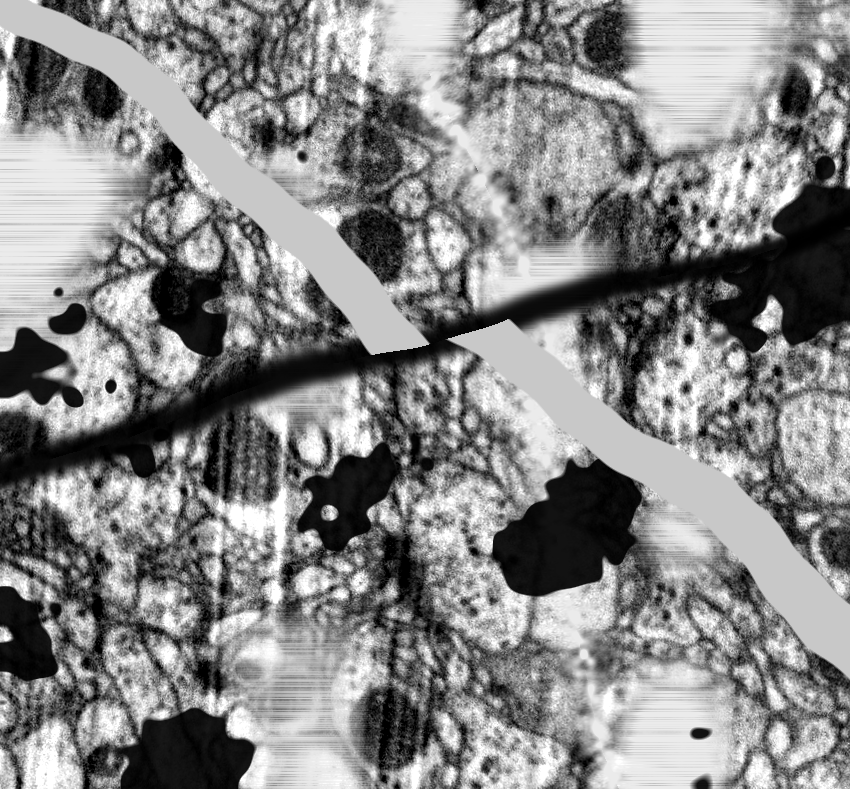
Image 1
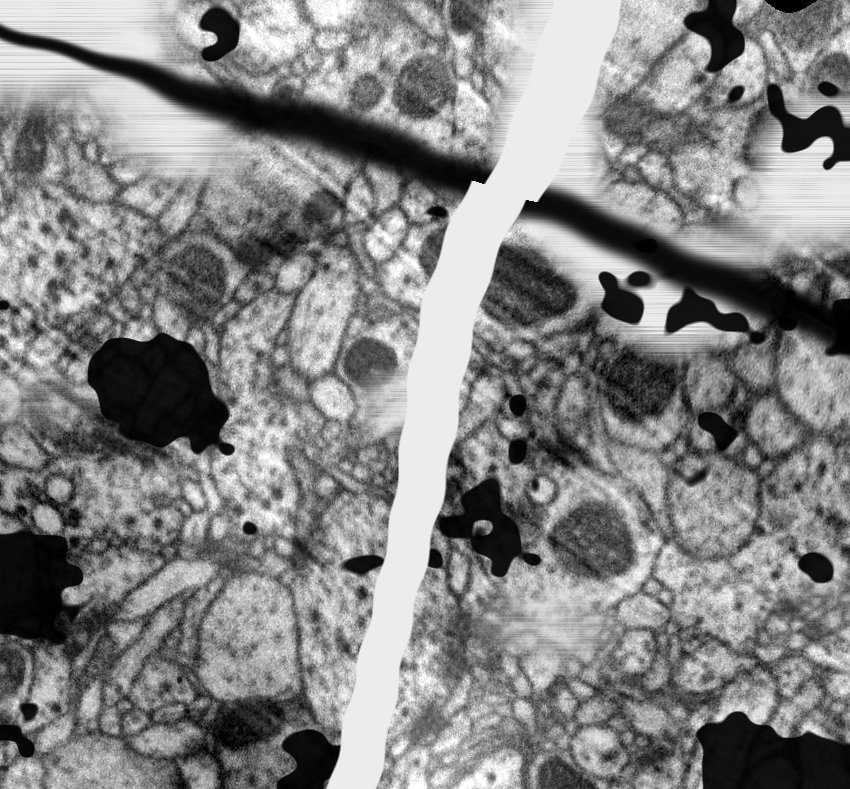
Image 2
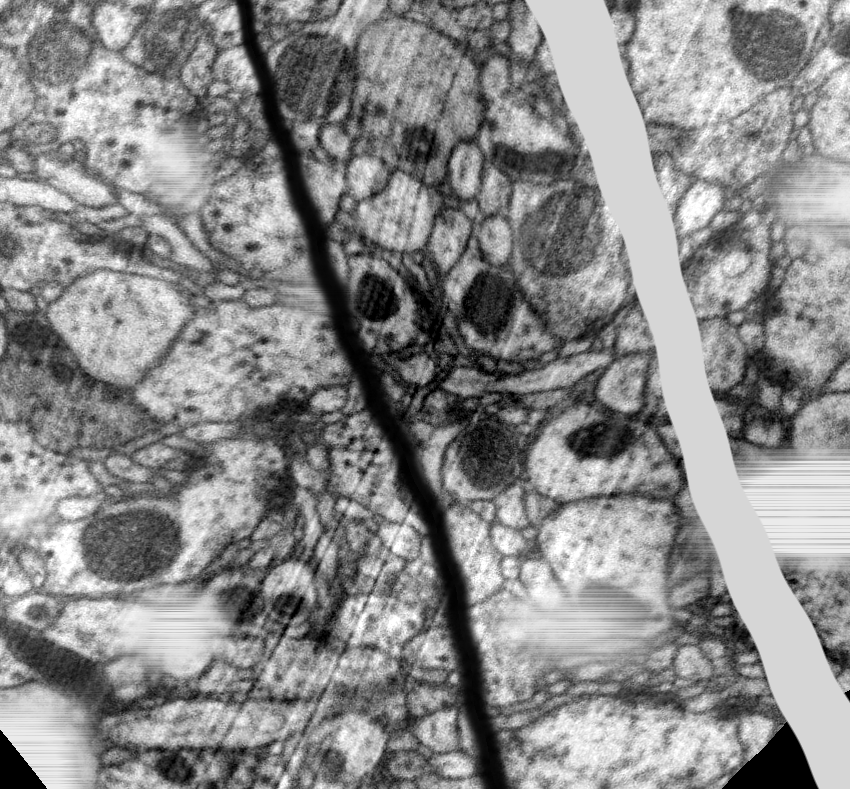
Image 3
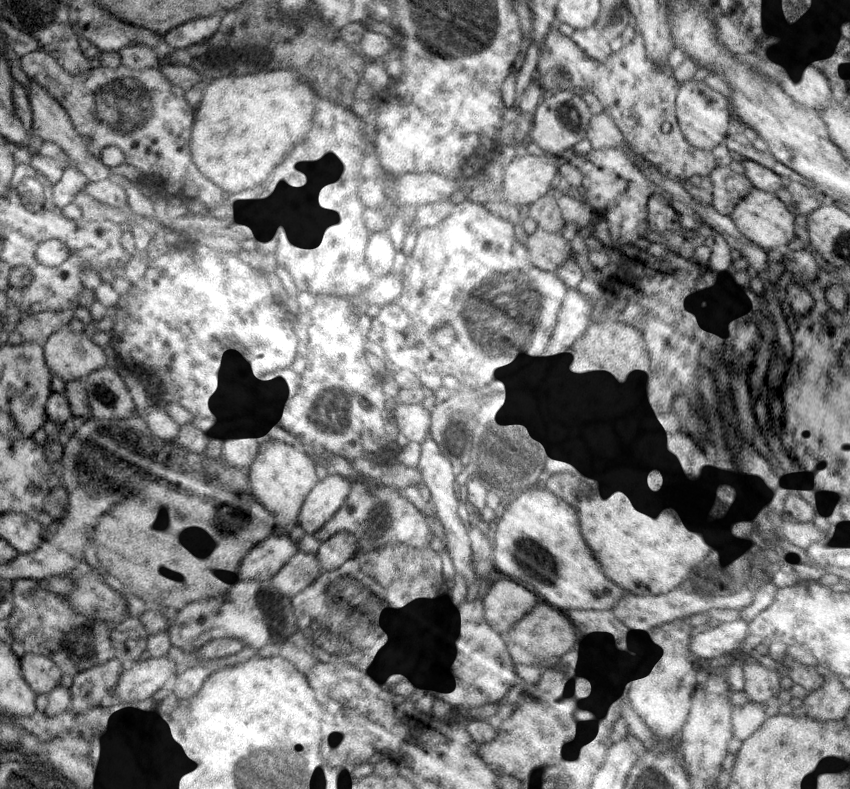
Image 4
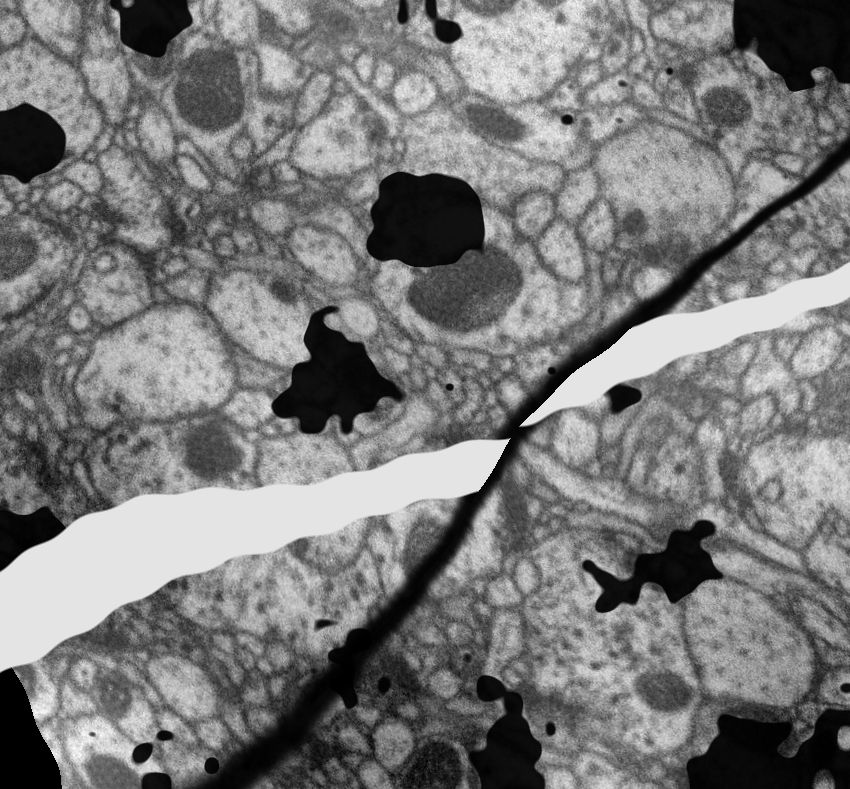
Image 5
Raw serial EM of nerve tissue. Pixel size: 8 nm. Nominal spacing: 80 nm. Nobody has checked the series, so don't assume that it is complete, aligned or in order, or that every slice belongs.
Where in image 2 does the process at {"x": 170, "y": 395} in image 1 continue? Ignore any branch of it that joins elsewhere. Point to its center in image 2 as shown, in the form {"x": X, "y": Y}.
{"x": 756, "y": 362}

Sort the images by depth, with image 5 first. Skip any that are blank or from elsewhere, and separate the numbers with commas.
5, 2, 1, 3, 4

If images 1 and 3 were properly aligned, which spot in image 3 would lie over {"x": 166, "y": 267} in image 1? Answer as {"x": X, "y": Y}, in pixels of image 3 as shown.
{"x": 636, "y": 427}

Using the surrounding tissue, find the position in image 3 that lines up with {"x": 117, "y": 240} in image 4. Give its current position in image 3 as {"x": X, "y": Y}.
{"x": 149, "y": 178}

